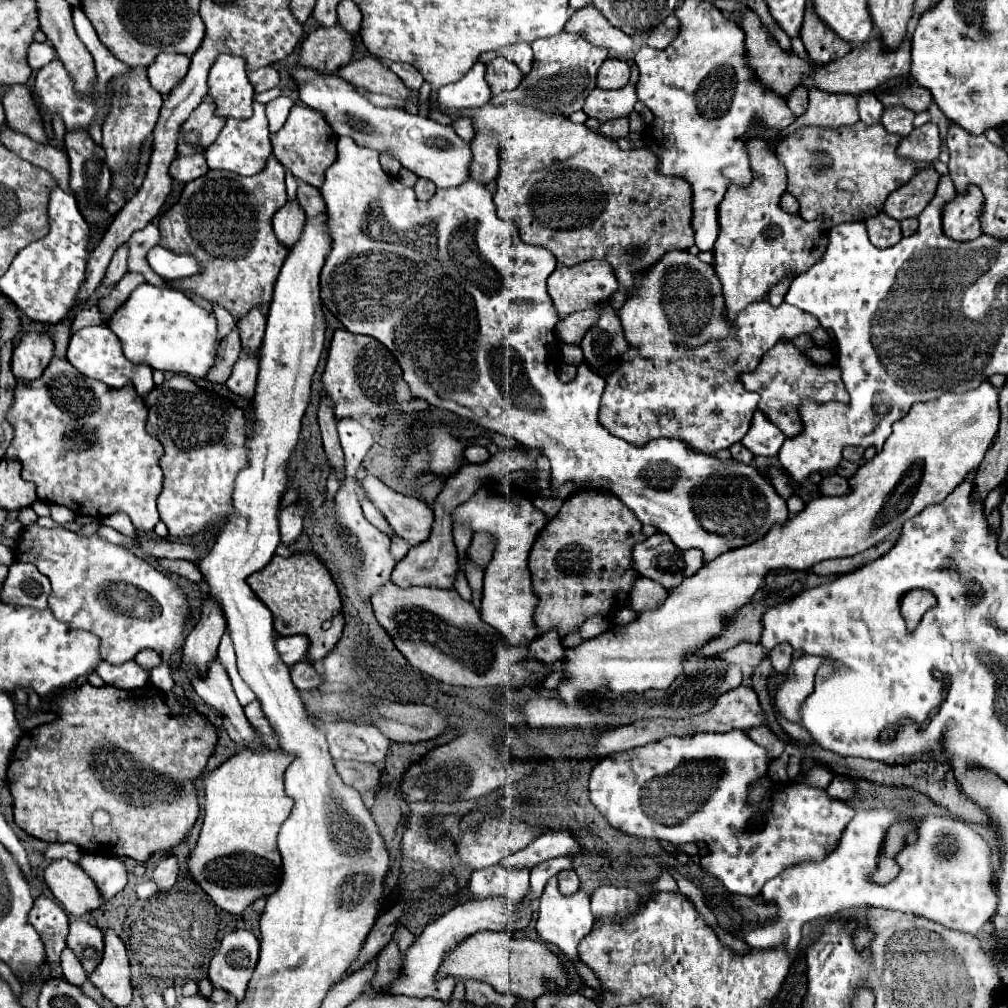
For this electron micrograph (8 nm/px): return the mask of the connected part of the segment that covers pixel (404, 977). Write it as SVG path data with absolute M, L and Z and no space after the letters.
M485 899L485 901L467 901L463 905L457 905L449 913L441 915L437 921L429 923L425 931L415 939L415 943L405 951L403 963L401 963L401 975L397 977L401 981L401 995L409 997L435 997L441 1001L449 1001L453 987L455 987L455 977L447 975L437 979L439 967L445 961L447 953L453 951L463 939L475 935L477 931L503 931L507 927L513 929L523 929L527 927L527 921L535 909L535 903L525 903L521 901L515 909L511 903L505 903L503 899Z

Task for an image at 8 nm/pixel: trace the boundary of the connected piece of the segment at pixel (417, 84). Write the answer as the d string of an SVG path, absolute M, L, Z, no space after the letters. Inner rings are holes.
M391 63L389 65L401 79L403 79L403 83L405 83L405 87L409 89L409 91L419 91L421 89L421 85L423 85L423 75L415 69L415 67L411 67L411 65L407 65L407 63Z

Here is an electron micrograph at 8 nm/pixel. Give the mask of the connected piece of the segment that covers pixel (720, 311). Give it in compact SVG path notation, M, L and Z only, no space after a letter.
M673 251L665 257L661 257L659 263L655 263L649 271L637 275L637 291L633 295L629 295L627 303L621 307L619 311L619 317L621 317L621 327L623 327L623 333L625 333L625 339L629 343L629 351L625 351L621 355L621 367L615 369L611 375L607 375L605 379L605 391L603 391L603 399L601 399L601 409L599 409L599 423L615 437L621 437L633 445L645 445L653 439L661 439L661 437L667 437L667 439L681 439L685 441L693 451L699 451L699 453L705 453L705 455L713 455L717 453L719 449L729 449L733 443L741 441L745 437L745 433L749 431L749 425L751 425L751 417L757 409L757 403L759 403L759 395L757 393L749 393L743 389L743 385L737 381L737 377L745 371L753 371L761 357L779 341L779 339L793 339L801 333L811 333L813 329L819 327L819 319L815 319L811 313L805 313L789 303L781 303L779 307L773 307L769 301L761 301L761 303L753 303L749 305L745 311L739 313L737 321L729 323L725 321L725 305L723 305L723 295L721 295L721 283L713 271L713 267L709 263L703 263L699 261L697 255L691 255L687 251Z

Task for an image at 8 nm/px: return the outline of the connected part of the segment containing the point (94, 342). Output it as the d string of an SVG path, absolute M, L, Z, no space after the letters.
M95 325L95 327L85 327L85 329L79 329L77 333L71 335L71 341L69 341L69 347L67 347L67 361L79 371L83 373L85 377L91 377L91 379L97 379L97 381L103 381L107 387L111 389L121 389L125 385L133 385L135 391L145 397L153 387L153 377L151 377L151 367L145 367L145 365L135 365L131 363L125 355L123 355L123 347L121 347L121 341L117 339L117 335L113 331L109 331L109 327L101 327L101 325Z

